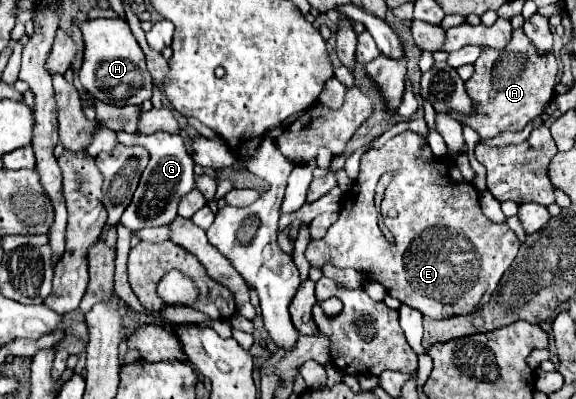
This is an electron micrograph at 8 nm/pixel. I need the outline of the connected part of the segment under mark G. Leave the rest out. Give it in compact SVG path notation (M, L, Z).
M124 131L116 133L118 141L125 146L140 145L150 152L150 164L142 172L140 184L134 192L134 198L126 212L122 214L122 224L126 228L140 230L148 226L168 226L176 218L176 208L180 196L194 188L194 162L186 152L184 138L180 134L170 132L154 132L150 136L129 134Z

